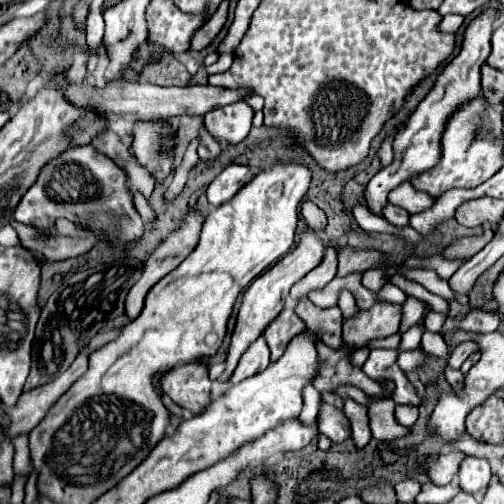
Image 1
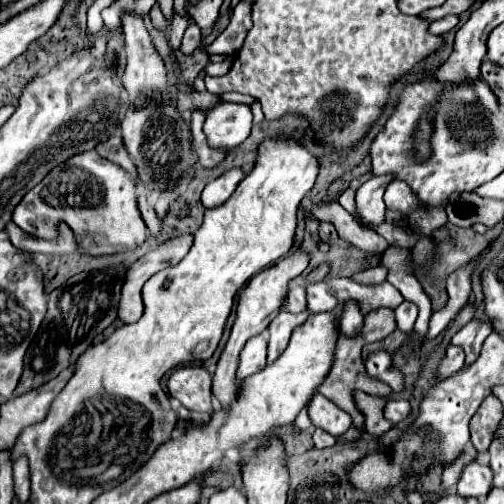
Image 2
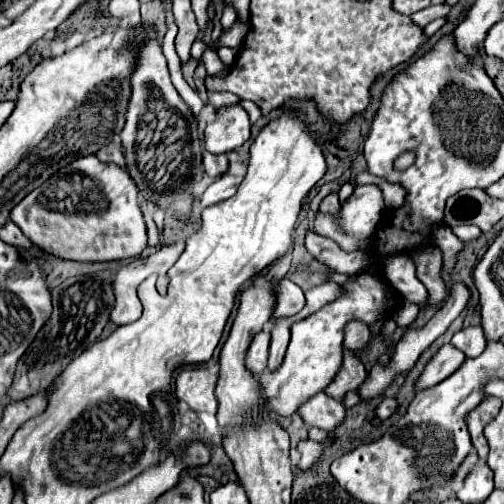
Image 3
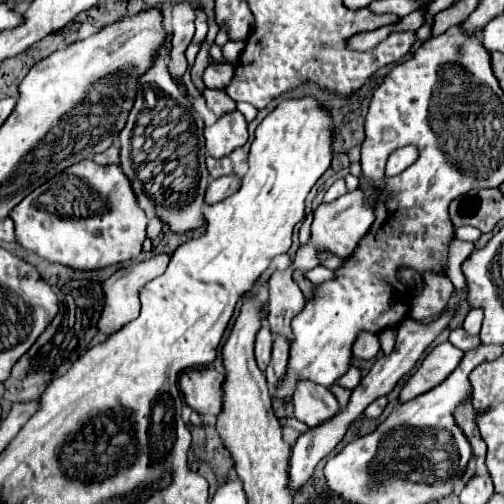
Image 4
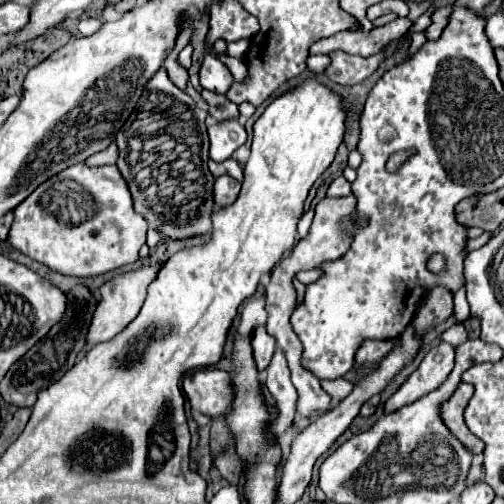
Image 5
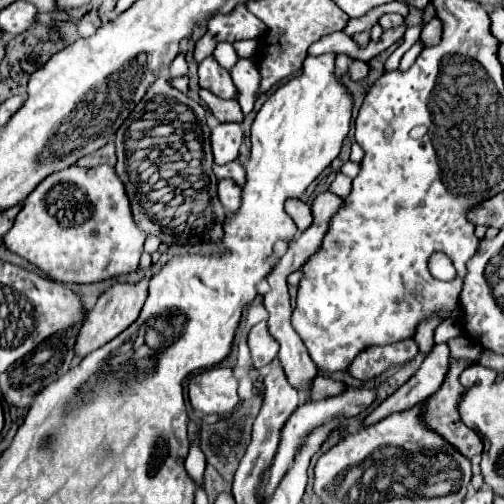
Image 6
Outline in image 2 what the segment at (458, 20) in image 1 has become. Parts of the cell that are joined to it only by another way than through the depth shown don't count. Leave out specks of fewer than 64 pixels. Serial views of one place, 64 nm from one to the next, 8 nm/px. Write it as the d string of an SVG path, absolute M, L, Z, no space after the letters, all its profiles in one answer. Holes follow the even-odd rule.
M444 16L444 18L440 18L438 22L430 22L430 34L436 34L436 36L440 36L440 34L444 34L446 30L450 30L450 28L454 28L458 24L458 16Z

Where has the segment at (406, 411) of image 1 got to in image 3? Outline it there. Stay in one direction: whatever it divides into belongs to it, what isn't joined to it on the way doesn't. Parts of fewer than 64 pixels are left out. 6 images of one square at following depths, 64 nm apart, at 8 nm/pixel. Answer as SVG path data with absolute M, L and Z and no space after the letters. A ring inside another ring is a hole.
M384 398L384 400L376 406L374 416L380 418L380 420L384 420L384 418L388 418L394 410L396 410L396 400L394 400L394 398Z

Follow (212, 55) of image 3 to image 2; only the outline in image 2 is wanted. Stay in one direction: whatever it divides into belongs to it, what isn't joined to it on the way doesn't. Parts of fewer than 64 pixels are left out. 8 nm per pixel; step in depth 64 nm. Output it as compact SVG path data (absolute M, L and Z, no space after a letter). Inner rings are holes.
M232 59L225 60L224 62L213 63L208 62L204 68L207 75L210 76L222 76L230 70L232 66Z

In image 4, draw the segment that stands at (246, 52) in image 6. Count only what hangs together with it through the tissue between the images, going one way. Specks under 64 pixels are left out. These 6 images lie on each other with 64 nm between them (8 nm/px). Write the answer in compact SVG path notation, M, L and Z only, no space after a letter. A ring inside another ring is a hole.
M228 40L224 44L224 48L222 48L224 58L226 60L238 60L240 58L240 52L244 50L244 46L246 46L246 42L232 42L232 40Z

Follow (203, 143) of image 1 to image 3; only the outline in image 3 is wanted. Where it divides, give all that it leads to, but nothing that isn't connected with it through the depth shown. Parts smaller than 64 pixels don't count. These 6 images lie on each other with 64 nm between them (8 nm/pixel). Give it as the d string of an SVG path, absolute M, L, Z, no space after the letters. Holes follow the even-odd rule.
M204 150L204 170L212 178L218 178L218 176L226 174L228 172L228 158L226 158L226 154L212 156L210 152Z

